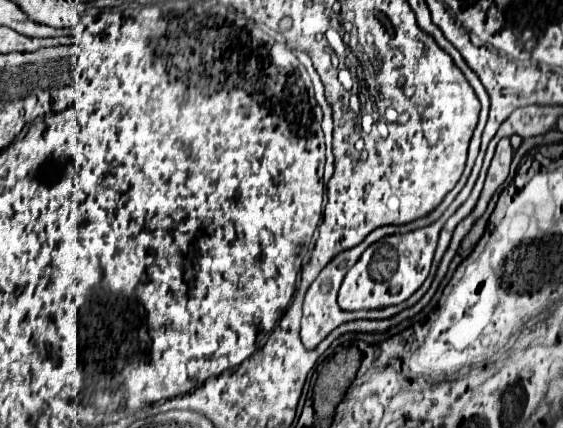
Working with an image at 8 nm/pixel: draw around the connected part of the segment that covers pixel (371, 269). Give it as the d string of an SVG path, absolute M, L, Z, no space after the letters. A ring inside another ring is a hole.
M468 184L458 194L458 198L452 202L452 206L444 212L444 216L440 220L436 220L434 224L430 224L426 228L418 228L408 234L394 234L394 236L388 236L388 238L372 244L344 276L344 282L338 292L338 306L346 312L380 310L380 308L396 306L396 304L402 304L404 300L408 300L424 284L424 280L430 272L430 264L432 264L436 244L438 244L438 234L440 234L444 222L466 202L466 198L472 192L470 188L472 186Z

